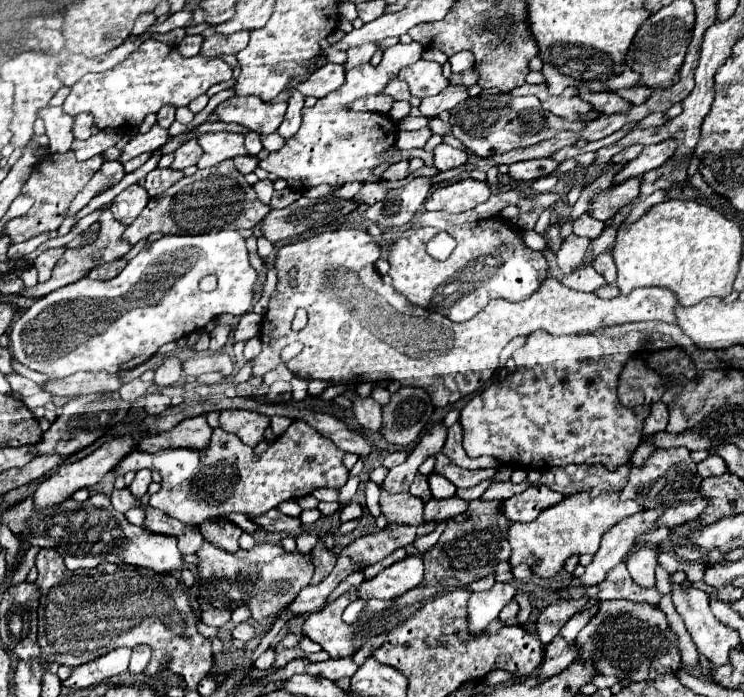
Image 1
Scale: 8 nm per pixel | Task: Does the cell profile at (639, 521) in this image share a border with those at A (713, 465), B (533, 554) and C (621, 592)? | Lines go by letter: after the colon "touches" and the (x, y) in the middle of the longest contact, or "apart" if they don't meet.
A: apart
B: touches (612, 527)
C: touches (601, 580)

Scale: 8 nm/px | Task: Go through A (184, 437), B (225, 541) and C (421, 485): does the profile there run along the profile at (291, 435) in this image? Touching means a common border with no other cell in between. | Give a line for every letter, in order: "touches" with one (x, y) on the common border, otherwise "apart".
A: touches (177, 447)
B: touches (210, 520)
C: apart

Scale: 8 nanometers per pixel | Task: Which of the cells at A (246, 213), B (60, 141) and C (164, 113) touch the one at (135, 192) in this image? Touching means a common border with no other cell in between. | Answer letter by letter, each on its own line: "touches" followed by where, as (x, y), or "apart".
A: touches (140, 212)
B: apart
C: apart

